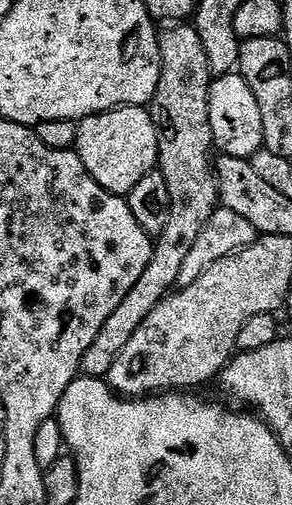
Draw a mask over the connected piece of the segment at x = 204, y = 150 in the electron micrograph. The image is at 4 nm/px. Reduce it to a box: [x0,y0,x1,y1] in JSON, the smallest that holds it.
[81,21,219,379]

